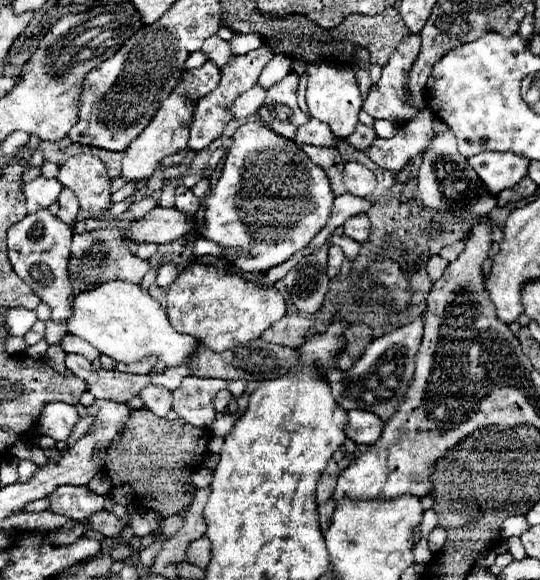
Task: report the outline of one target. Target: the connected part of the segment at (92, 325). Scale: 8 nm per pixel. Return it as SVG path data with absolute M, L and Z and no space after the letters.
M121 280L99 284L91 292L83 292L73 298L73 312L73 318L67 322L69 332L99 348L101 354L123 364L157 356L167 368L175 368L187 364L201 348L201 342L193 336L173 330L161 304L147 292L141 292L137 284Z

